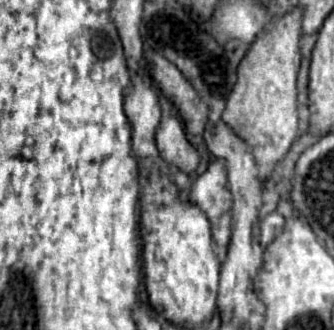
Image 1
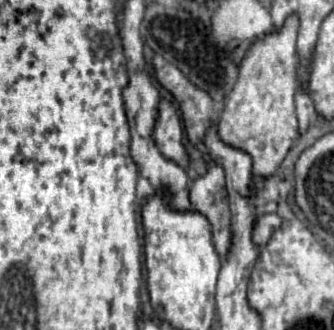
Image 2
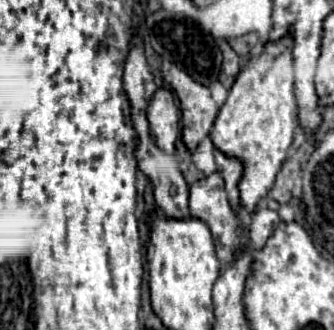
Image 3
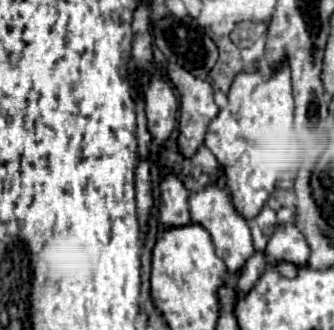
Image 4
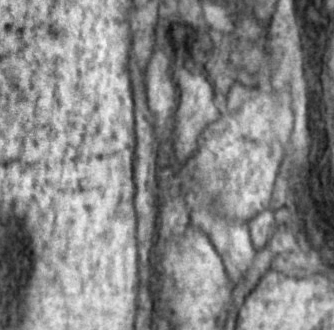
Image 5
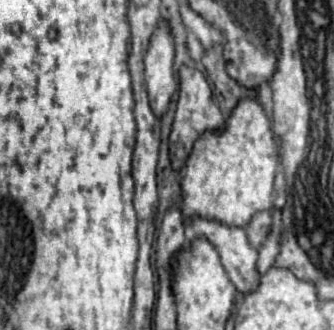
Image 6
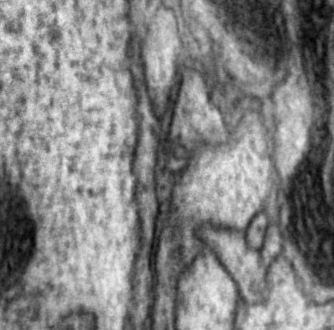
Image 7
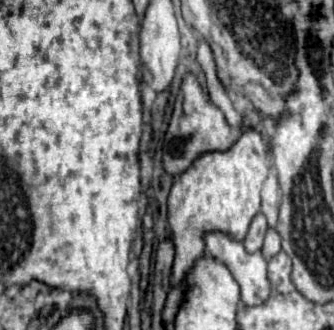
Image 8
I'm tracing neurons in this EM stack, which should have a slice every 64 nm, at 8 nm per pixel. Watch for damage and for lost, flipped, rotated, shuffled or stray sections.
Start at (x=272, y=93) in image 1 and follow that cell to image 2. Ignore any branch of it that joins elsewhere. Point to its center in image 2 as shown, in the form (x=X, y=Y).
(x=260, y=117)

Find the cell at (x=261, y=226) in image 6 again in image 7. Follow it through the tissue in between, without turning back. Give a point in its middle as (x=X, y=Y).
(x=255, y=235)

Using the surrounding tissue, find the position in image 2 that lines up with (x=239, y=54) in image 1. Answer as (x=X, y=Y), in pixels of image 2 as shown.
(x=239, y=54)

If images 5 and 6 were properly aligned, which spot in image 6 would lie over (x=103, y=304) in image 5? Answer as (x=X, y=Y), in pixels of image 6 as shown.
(x=103, y=304)

